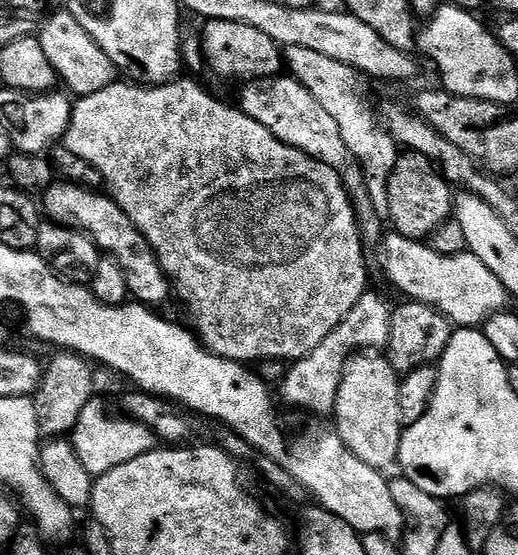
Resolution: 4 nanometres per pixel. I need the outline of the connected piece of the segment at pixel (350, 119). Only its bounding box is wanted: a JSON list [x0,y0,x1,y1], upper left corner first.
[285,47,397,220]

